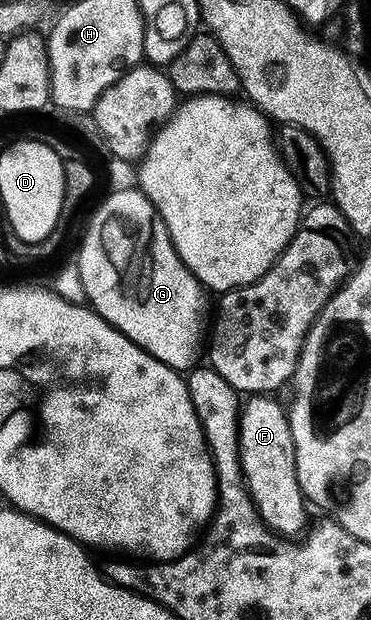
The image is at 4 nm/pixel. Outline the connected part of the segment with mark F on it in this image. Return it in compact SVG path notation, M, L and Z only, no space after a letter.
M250 395L245 398L238 418L238 461L242 465L246 490L250 492L262 522L275 533L294 539L307 528L308 505L296 475L290 419L284 405L274 399L270 395Z

